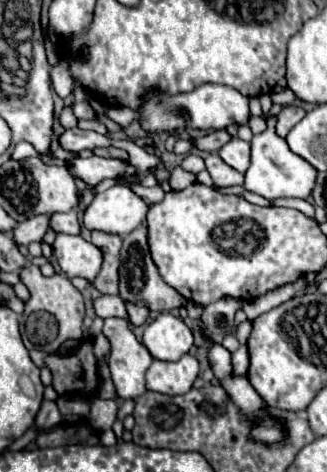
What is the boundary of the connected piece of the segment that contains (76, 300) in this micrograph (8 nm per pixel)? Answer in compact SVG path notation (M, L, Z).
M27 264L25 268L21 268L21 282L29 288L31 292L31 300L25 304L25 314L33 312L33 310L45 310L51 312L57 322L59 322L59 336L53 344L45 346L47 352L55 352L65 340L83 340L83 316L85 316L85 308L83 308L83 298L81 292L71 284L71 280L65 274L53 274L53 276L43 276L41 270L33 264Z

